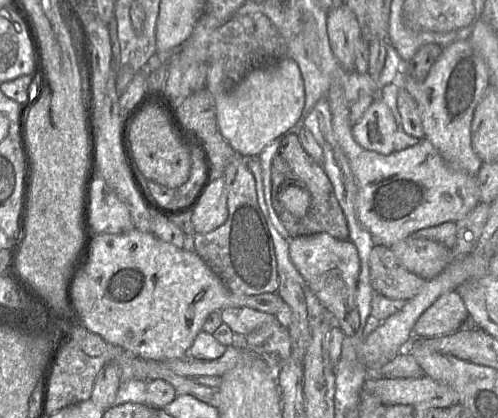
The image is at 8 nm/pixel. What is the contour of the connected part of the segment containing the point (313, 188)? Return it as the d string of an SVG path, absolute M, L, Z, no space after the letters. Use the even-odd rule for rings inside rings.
M294 133L285 135L271 163L271 200L280 221L287 229L290 239L327 233L339 240L349 240L349 228L346 216L336 198L333 185L322 166L313 160L303 149L298 136ZM289 185L299 185L310 195L309 210L303 217L297 217L286 210L281 203L281 192Z

